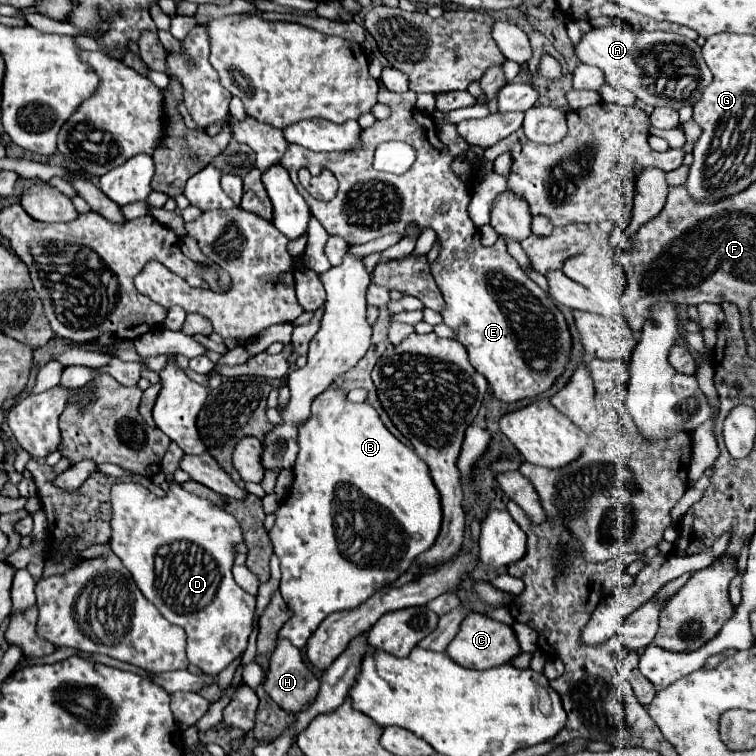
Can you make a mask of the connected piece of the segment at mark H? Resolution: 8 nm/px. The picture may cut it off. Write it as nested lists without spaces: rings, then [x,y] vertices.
[[[282,639],[270,657],[264,691],[282,709],[298,713],[316,697],[316,677],[306,667],[300,649]]]

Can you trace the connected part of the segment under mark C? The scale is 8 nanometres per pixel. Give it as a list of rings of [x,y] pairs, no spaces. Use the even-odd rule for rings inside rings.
[[[472,611],[472,615],[466,615],[460,623],[460,631],[458,635],[450,641],[446,655],[456,661],[462,667],[470,667],[470,669],[490,669],[502,663],[508,663],[514,655],[520,653],[516,635],[512,631],[512,627],[484,615],[478,611]]]

